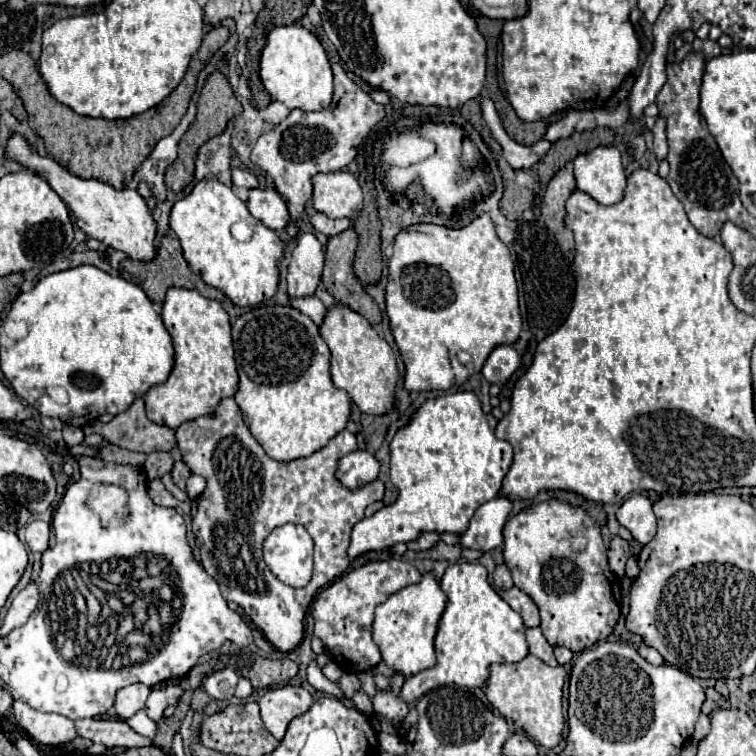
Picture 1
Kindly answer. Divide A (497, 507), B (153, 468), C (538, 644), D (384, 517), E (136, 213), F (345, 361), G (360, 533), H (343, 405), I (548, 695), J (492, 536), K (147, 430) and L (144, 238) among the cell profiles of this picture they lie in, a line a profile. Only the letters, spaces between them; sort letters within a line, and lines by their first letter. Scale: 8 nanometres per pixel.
A J
B
C
D G
E L
F
H
I
K

